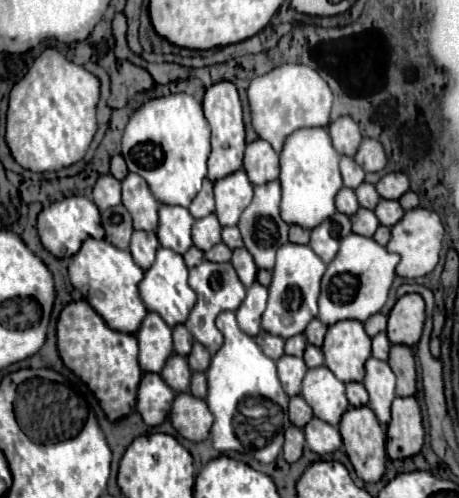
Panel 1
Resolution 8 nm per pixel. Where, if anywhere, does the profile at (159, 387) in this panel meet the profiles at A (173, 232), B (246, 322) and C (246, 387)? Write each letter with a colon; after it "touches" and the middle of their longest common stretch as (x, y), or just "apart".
A: apart
B: apart
C: apart

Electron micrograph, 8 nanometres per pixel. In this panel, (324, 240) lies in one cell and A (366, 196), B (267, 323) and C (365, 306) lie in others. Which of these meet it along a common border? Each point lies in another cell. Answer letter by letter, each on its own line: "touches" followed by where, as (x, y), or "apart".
A: apart
B: touches (317, 255)
C: touches (337, 253)

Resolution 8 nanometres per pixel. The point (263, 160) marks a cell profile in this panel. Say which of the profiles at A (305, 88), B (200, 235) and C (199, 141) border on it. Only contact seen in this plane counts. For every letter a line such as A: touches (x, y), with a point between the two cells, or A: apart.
A: touches (269, 143)
B: apart
C: apart

